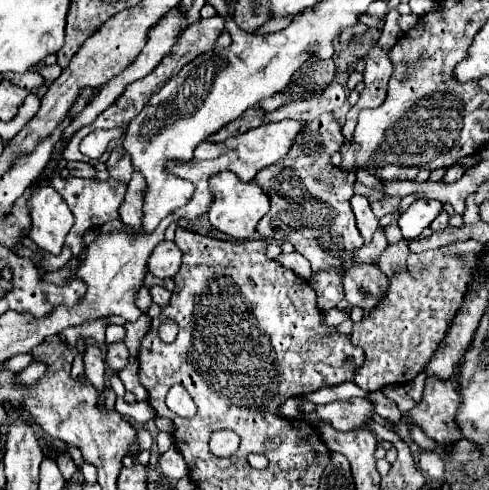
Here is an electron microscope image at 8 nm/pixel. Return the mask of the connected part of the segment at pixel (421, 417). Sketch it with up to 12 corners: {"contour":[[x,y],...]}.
{"contour":[[428,376],[422,402],[394,424],[402,440],[416,424],[430,440],[452,446],[460,388],[456,376]]}

